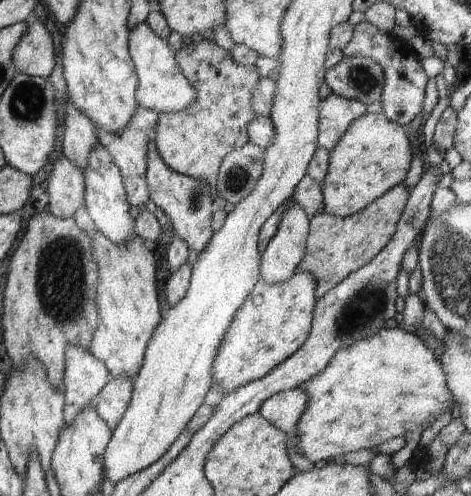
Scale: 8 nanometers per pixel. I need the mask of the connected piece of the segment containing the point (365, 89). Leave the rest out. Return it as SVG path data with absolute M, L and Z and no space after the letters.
M343 56L336 66L326 70L325 82L334 94L371 105L381 97L385 74L372 59Z

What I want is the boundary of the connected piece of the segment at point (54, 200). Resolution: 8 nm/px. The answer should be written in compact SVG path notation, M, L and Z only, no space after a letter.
M64 155L55 157L54 164L50 176L48 176L48 202L49 211L61 219L69 219L78 210L85 206L84 204L84 177L83 172L71 160Z

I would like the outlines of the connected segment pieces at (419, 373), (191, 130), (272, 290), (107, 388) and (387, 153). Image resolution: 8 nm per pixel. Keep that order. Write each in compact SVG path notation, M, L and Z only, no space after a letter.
M384 326L376 334L340 349L320 374L298 387L307 393L308 402L297 422L296 452L310 462L331 462L336 456L362 448L373 449L386 440L405 436L408 430L416 431L419 426L427 428L444 412L452 412L454 398L446 386L441 361L434 358L433 351L416 333L397 326Z
M210 36L195 38L190 44L185 44L178 52L175 52L175 61L195 88L197 97L187 109L159 114L155 126L154 144L162 160L172 170L206 181L209 184L211 197L216 200L220 197L217 192L217 174L223 158L232 149L239 149L249 141L247 126L256 118L251 96L261 76L255 64L248 67L238 64L229 51L218 46Z
M296 273L287 281L268 284L260 279L249 294L244 304L236 311L234 320L220 343L215 361L213 362L213 386L219 388L225 395L248 383L264 378L273 368L290 358L306 342L311 331L313 310L318 300L316 296L316 281L310 273Z
M111 377L99 392L94 406L98 416L105 420L110 428L116 428L126 412L132 389L133 385L128 377Z
M382 112L364 113L351 122L329 152L329 165L321 186L324 211L342 218L352 216L392 187L404 184L412 153L407 127L390 122Z

